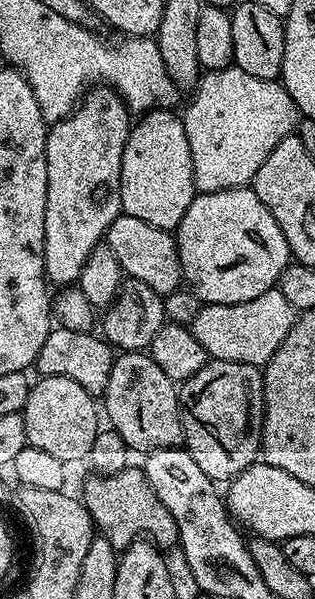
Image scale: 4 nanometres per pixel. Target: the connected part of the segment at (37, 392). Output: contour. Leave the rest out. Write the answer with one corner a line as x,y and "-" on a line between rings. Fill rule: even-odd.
41,377
27,395
25,404
24,415
29,444
39,447
39,451
55,455
55,459
66,463
84,462
99,432
99,424
97,425
99,405
93,401
96,401
94,394
79,387
75,379

